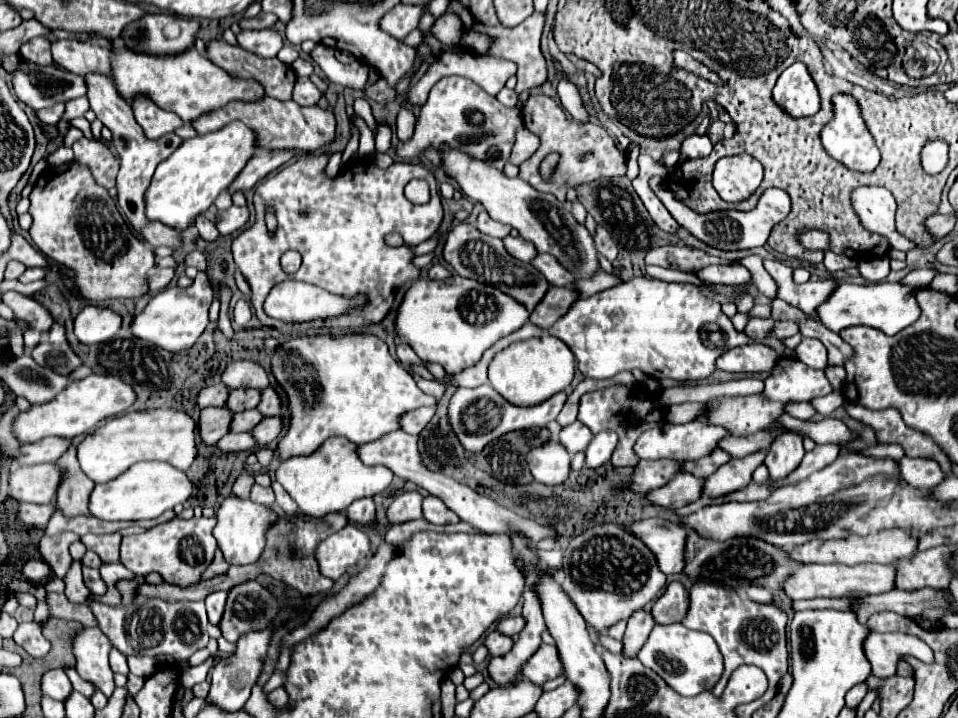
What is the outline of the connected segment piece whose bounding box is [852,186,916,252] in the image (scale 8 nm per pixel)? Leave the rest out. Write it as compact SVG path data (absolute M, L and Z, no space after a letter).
M862 186L852 192L852 204L860 204L860 210L855 211L862 225L870 232L878 233L887 238L889 245L894 250L908 252L916 244L910 242L906 236L902 236L894 223L896 204L888 202L893 198L886 188L880 186Z

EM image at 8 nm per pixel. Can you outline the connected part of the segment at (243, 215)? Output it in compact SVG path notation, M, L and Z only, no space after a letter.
M230 206L228 210L218 212L218 222L216 222L216 228L220 230L220 234L222 234L222 236L232 234L232 232L236 232L236 230L240 230L240 228L244 228L244 226L246 226L248 216L250 216L248 208Z

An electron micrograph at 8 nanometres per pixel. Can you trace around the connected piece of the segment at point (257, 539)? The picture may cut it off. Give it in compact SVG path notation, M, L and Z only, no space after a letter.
M230 496L220 504L216 518L218 524L214 528L214 538L218 540L218 546L226 562L230 566L246 566L246 564L254 564L260 558L264 548L264 532L270 526L270 522L274 522L276 514L262 504L254 504L250 500L240 500Z

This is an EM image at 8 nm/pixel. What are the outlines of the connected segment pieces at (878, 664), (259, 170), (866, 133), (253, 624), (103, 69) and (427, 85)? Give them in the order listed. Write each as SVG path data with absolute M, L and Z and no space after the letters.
M868 634L864 642L864 654L872 664L872 674L888 678L896 674L896 662L902 656L914 656L922 662L932 662L932 650L910 634Z
M258 150L254 154L254 158L250 158L250 162L246 162L246 166L242 168L242 174L238 174L238 178L234 178L232 186L228 186L228 192L230 194L248 192L260 180L264 180L272 170L284 166L292 156L294 156L292 150Z
M836 94L832 98L832 106L834 106L834 116L832 120L822 128L820 132L820 142L824 146L824 150L838 162L842 162L846 168L850 170L858 170L858 172L874 172L874 168L880 162L880 150L876 146L874 136L870 134L870 130L866 130L866 122L862 118L860 106L856 102L856 98L852 94Z
M244 582L228 592L226 610L218 624L228 642L250 630L262 630L278 616L278 600L258 582Z
M56 40L52 42L54 62L78 76L86 74L110 74L110 50L78 40Z
M466 50L466 52L462 52L462 54L446 52L446 54L442 54L442 56L438 58L438 62L436 62L434 66L430 66L428 74L424 74L424 76L422 76L420 90L414 90L414 88L412 88L412 92L410 92L410 100L412 100L412 104L422 106L422 104L426 102L426 98L428 98L430 88L432 88L440 78L444 78L444 76L454 76L454 74L464 76L464 78L470 78L470 80L472 80L472 82L476 82L484 92L488 92L490 96L496 96L496 94L504 88L506 80L508 80L510 76L514 76L514 74L516 74L516 66L514 66L514 62L510 62L510 60L494 58L494 56L480 56L480 54L468 52L468 50Z

